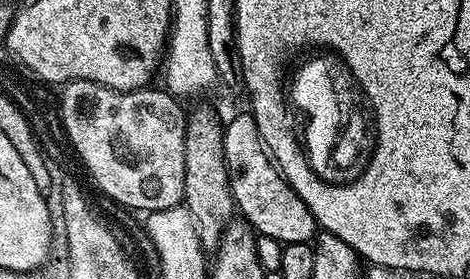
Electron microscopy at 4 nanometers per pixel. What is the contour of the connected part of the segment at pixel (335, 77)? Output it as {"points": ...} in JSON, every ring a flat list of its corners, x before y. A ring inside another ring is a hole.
{"points":[[318,52,315,58,310,58,298,71,294,74,294,79,288,82,288,102,295,111,306,117,306,127,300,130,300,138,304,143,306,151,306,159,310,161,310,170,316,172,316,176,320,176,320,172,324,176,328,176,328,182,332,181,332,172,326,168,328,164,328,124,326,124,326,108,328,112,334,108,334,98,336,92,330,92,328,86,334,90,336,84,340,86,348,86,348,82,355,82,352,72,346,67,345,62,333,52],[326,168,326,170,324,170]]}

